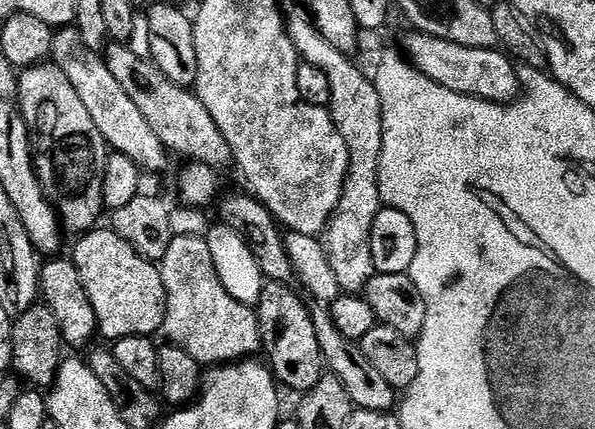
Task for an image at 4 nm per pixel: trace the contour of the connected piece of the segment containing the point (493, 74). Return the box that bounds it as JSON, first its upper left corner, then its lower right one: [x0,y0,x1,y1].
[402,30,521,104]

